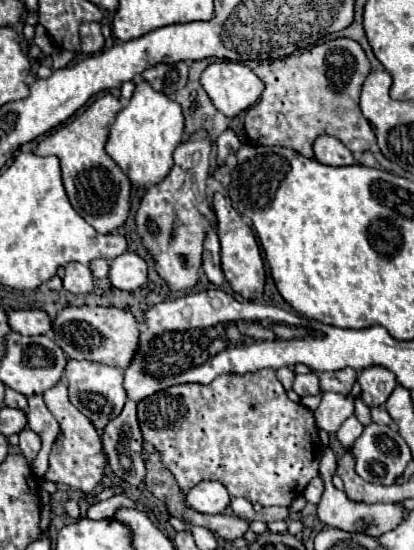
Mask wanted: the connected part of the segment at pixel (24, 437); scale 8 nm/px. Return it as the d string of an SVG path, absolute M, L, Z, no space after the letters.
M25 428L25 430L21 430L19 432L19 450L21 450L21 454L25 456L25 460L27 460L27 464L29 464L29 468L31 468L31 474L37 478L37 482L41 484L43 480L35 474L35 470L33 470L33 460L35 460L35 456L37 456L37 452L41 450L41 440L37 438L37 434L33 434L33 430L29 430L29 428Z

